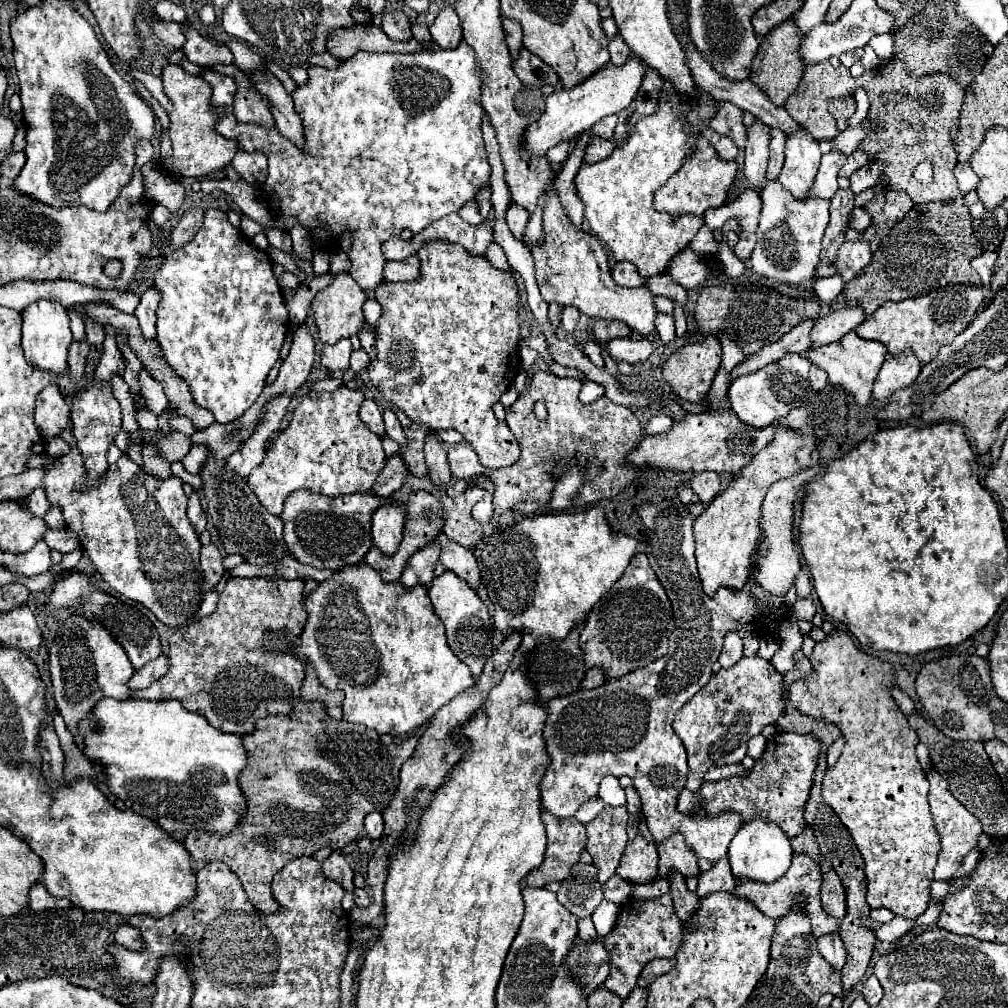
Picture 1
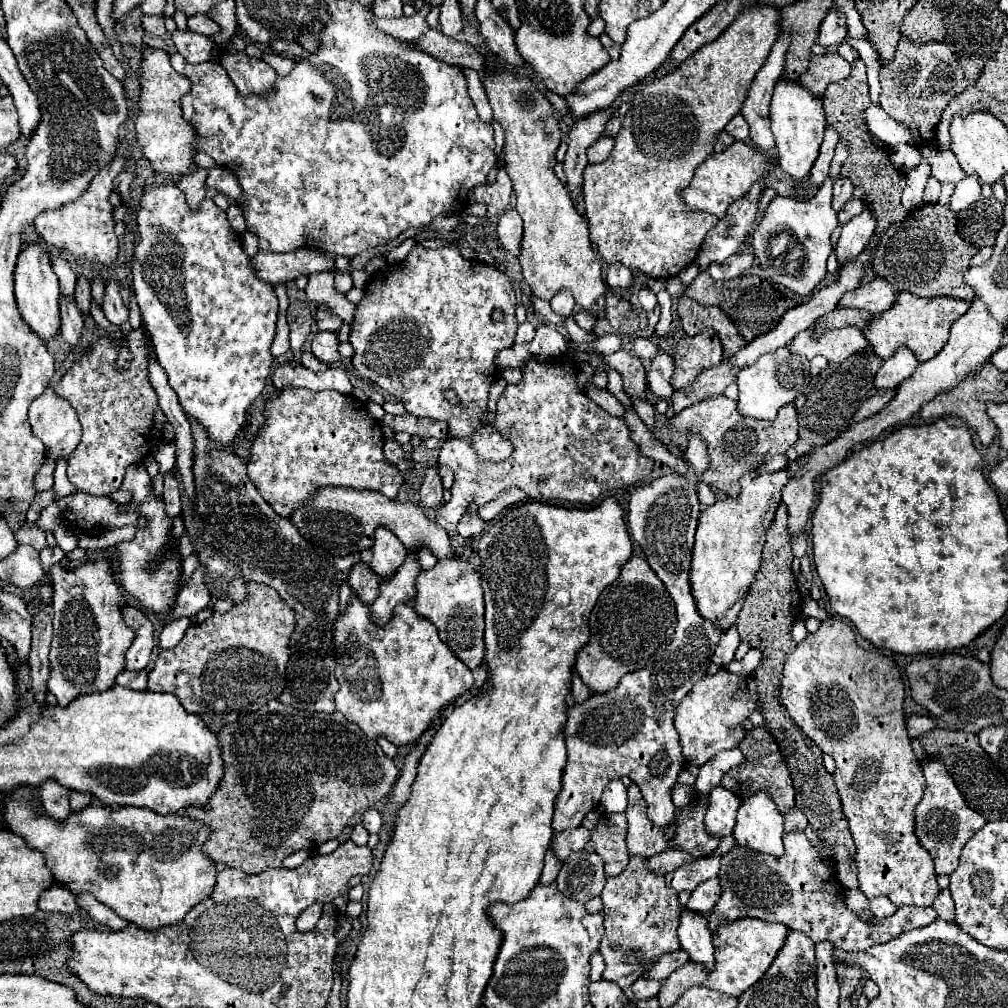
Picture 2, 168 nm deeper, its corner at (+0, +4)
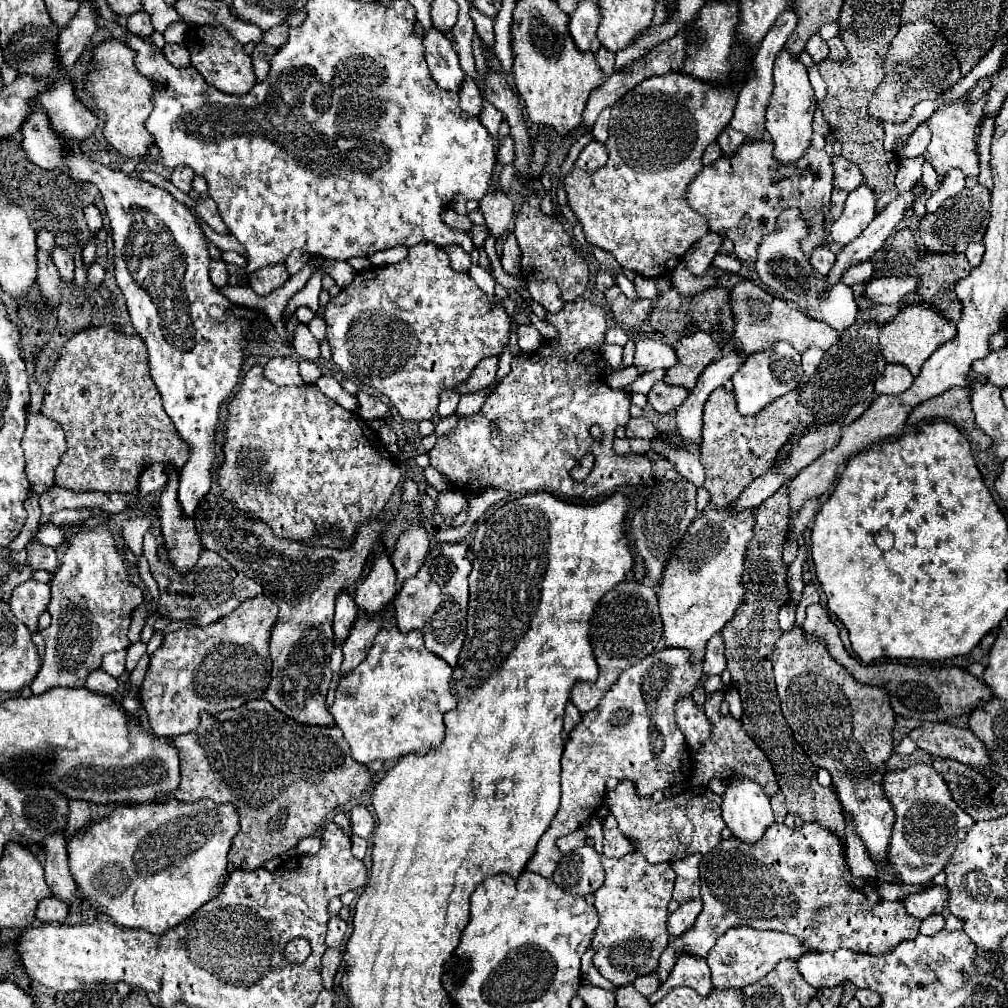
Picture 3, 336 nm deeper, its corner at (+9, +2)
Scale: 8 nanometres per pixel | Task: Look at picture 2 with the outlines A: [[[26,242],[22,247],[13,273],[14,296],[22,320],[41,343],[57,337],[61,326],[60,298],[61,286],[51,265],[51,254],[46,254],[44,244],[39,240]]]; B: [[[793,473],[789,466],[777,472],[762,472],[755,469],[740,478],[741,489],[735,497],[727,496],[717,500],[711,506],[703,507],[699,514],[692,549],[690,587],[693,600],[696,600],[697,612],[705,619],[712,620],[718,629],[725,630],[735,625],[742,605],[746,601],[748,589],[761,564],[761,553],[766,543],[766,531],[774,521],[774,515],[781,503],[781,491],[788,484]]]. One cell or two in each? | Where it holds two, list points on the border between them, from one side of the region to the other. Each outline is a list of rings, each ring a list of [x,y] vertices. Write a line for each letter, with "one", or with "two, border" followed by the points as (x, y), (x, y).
A: one
B: one

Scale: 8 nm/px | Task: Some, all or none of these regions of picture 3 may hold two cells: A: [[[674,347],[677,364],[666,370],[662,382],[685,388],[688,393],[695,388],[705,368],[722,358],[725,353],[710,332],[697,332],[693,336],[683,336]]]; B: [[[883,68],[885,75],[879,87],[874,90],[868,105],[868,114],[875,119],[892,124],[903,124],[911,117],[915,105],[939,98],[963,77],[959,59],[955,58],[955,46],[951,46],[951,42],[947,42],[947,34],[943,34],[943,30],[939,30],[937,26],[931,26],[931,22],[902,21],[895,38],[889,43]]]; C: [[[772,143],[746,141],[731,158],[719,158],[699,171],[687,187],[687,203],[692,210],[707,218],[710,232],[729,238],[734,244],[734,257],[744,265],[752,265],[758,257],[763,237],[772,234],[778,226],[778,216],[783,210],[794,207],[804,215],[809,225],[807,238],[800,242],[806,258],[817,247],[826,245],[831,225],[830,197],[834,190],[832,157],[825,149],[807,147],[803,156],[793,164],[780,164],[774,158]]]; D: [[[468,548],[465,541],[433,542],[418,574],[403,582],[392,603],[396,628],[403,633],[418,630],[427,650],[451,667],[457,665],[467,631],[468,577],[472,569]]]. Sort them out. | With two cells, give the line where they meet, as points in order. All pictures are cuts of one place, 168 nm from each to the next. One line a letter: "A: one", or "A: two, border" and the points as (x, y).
A: one
B: one
C: one
D: one

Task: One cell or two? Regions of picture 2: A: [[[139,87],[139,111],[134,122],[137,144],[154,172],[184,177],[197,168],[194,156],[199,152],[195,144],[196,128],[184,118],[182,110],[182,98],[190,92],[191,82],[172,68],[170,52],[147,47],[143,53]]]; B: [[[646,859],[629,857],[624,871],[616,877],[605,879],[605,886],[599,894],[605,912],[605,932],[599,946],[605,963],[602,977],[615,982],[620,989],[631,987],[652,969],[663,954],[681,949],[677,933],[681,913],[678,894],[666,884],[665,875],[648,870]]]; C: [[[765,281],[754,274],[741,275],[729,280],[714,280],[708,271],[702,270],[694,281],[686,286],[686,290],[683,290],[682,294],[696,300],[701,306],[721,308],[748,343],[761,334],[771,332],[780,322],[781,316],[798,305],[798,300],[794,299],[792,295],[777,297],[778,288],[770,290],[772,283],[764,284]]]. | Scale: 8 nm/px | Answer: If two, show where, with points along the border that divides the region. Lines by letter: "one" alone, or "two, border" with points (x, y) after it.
A: one
B: one
C: one

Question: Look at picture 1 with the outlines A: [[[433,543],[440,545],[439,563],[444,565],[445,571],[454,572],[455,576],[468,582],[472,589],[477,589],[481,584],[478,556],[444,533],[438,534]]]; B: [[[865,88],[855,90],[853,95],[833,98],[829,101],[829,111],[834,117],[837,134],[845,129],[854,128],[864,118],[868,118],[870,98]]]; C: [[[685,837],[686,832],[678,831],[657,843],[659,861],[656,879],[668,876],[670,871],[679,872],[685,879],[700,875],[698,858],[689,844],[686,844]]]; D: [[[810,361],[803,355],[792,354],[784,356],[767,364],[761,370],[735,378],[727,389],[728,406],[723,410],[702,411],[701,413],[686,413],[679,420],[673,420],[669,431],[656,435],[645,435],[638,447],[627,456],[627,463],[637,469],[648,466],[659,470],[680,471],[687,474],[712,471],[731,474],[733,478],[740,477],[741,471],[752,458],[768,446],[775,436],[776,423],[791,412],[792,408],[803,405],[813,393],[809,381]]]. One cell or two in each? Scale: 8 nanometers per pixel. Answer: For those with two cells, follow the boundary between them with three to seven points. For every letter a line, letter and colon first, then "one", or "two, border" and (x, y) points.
A: one
B: two, border (853, 95), (856, 106), (855, 111), (847, 120), (849, 127)
C: one
D: two, border (728, 406), (739, 419), (753, 427), (765, 427), (771, 423), (775, 424)

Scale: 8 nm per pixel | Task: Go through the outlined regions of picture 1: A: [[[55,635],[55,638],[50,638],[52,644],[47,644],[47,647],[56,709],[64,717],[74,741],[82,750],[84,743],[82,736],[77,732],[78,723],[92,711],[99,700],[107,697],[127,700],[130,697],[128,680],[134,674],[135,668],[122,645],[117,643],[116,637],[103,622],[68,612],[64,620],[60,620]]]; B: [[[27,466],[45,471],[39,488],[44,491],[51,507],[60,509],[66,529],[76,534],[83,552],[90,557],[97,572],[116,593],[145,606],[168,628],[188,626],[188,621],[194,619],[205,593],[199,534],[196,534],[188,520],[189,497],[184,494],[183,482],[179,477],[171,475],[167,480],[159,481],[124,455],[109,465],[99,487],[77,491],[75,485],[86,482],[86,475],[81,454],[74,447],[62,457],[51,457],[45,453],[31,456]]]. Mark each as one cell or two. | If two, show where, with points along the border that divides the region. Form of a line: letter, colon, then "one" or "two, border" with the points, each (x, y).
A: one
B: one

